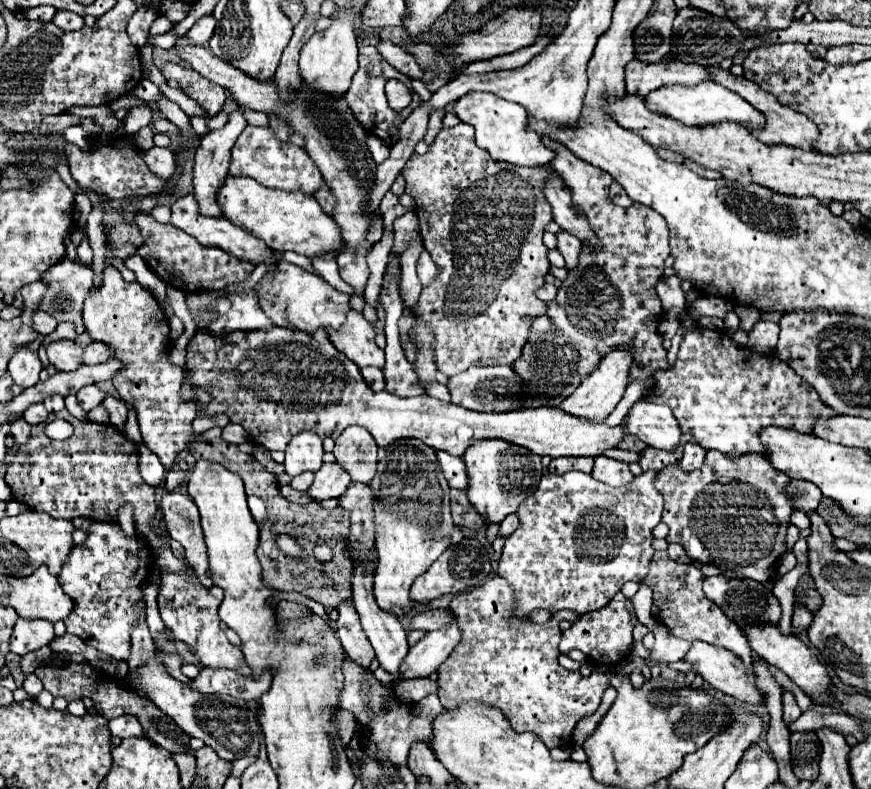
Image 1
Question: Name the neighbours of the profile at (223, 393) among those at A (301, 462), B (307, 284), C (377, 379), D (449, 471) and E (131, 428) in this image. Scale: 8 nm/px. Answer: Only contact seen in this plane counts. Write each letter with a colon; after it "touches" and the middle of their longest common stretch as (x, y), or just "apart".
A: touches (301, 432)
B: touches (310, 332)
C: touches (367, 382)
D: touches (449, 452)
E: apart

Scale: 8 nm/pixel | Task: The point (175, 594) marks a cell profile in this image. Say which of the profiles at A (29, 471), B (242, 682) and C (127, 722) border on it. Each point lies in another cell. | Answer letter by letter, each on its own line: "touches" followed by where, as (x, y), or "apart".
A: touches (174, 572)
B: touches (227, 668)
C: apart

